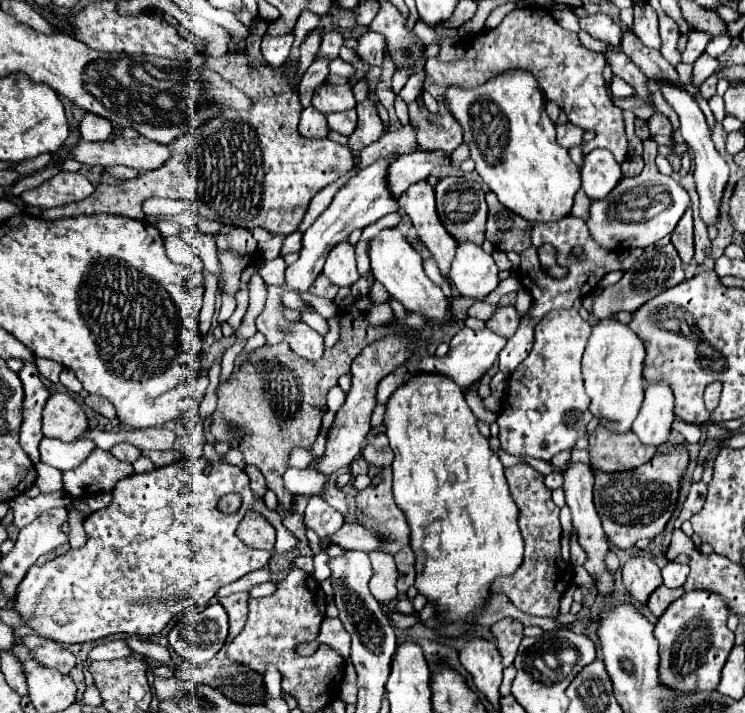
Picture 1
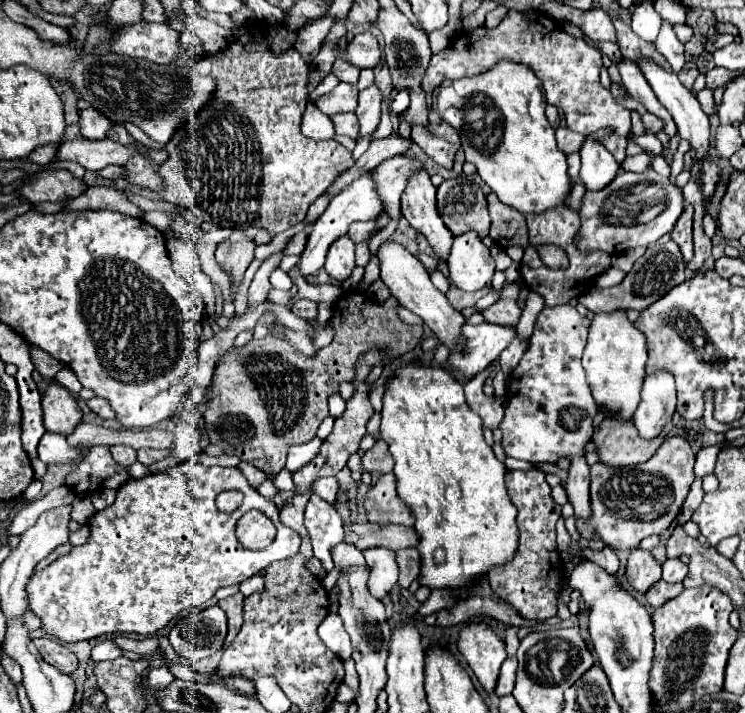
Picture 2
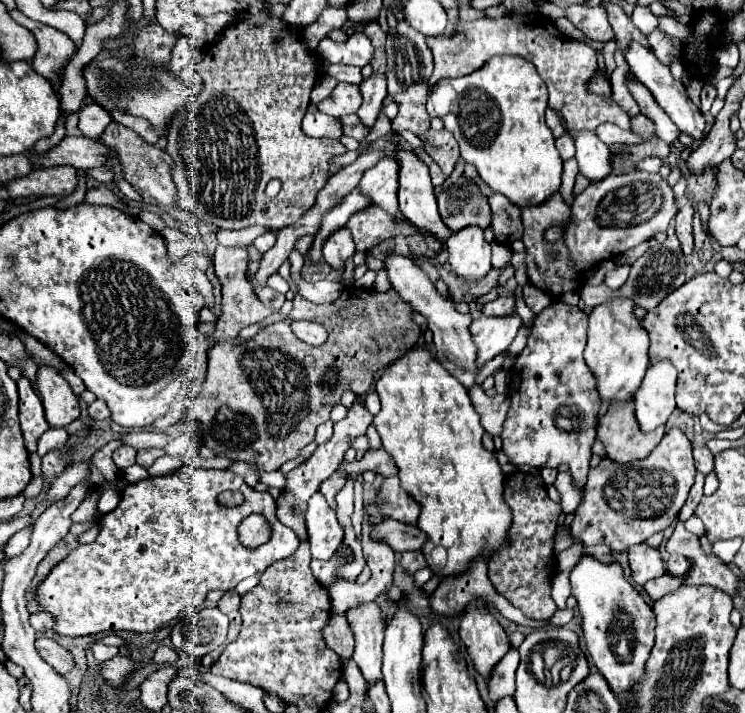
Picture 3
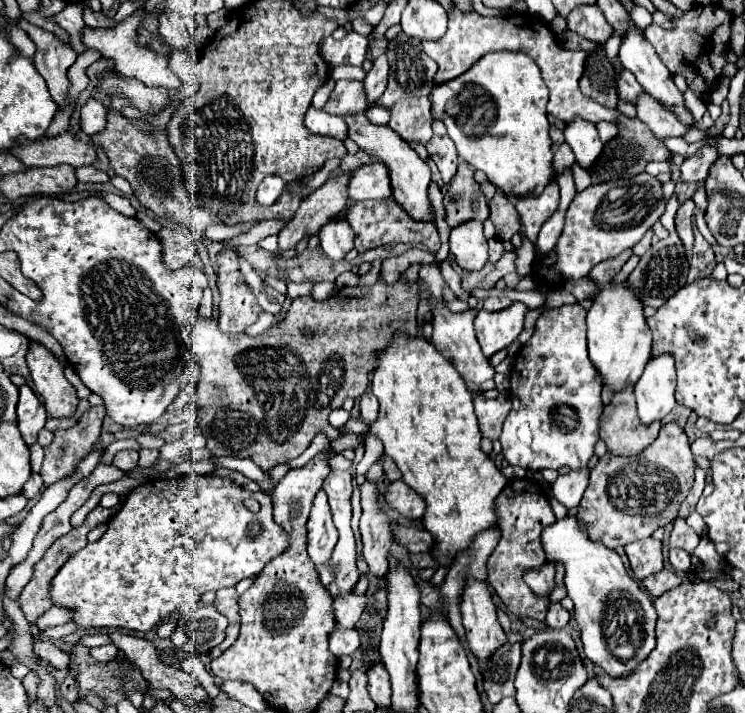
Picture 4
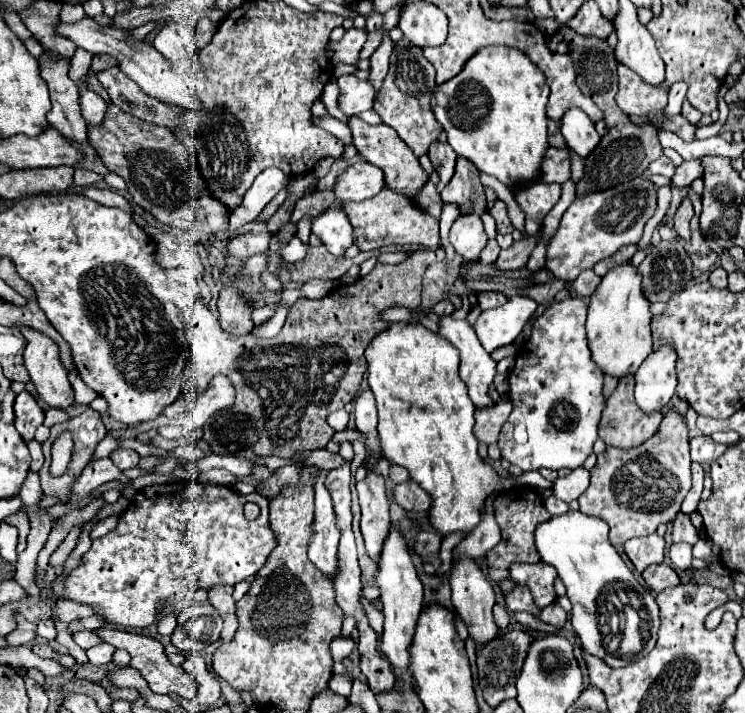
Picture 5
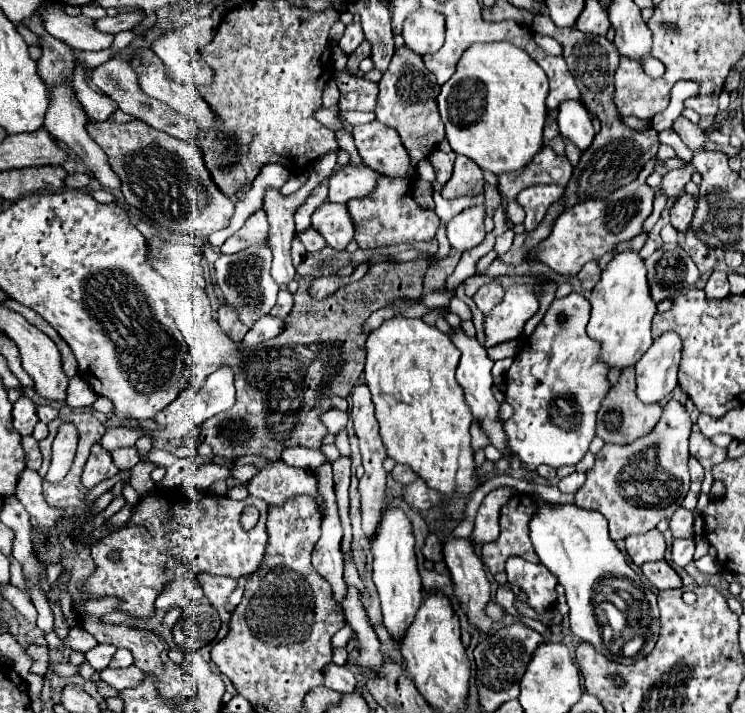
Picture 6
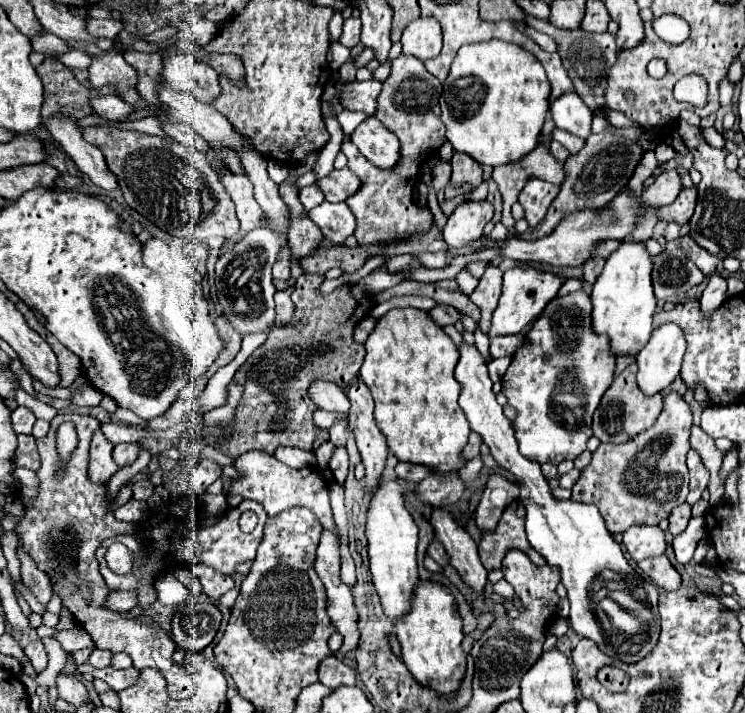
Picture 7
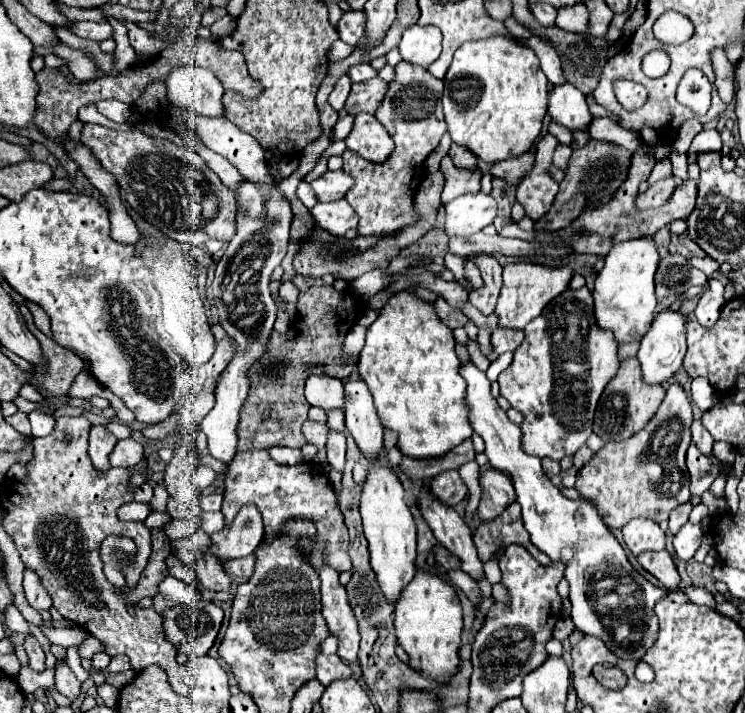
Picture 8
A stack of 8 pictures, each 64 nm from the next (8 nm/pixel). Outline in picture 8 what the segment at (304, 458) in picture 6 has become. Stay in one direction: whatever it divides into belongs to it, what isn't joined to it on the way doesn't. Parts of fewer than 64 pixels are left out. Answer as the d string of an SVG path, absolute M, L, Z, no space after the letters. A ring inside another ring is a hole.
M272 446L272 448L268 448L268 454L278 464L296 464L296 462L302 462L304 460L302 454L300 454L300 450L296 450L296 448Z

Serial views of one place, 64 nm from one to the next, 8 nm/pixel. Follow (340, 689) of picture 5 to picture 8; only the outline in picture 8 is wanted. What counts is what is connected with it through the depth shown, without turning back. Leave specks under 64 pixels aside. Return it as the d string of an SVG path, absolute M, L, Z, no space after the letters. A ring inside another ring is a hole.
M336 654L332 656L318 656L316 658L316 678L326 686L336 678L348 678L352 676L352 670L348 664L344 664Z

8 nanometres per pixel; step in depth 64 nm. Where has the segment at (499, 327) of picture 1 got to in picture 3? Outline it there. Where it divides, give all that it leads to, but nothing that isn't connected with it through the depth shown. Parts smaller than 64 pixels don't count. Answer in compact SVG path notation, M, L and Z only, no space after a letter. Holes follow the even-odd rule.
M496 298L492 302L486 302L482 306L482 312L486 316L506 316L514 312L514 300L512 298Z

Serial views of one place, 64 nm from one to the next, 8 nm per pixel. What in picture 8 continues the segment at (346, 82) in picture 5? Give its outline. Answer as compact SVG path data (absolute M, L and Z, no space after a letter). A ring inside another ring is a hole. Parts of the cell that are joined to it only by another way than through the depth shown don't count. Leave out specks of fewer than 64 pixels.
M372 78L360 84L352 84L350 96L346 100L346 112L348 114L358 114L358 112L368 112L374 114L384 100L384 92L388 90L388 82L382 78Z

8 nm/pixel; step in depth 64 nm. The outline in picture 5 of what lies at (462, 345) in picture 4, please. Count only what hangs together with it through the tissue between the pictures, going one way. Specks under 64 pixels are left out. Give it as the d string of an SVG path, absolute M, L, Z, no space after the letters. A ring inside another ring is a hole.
M442 316L438 334L460 350L460 380L466 384L472 404L478 410L492 408L496 402L488 396L488 388L496 374L496 362L482 348L476 332L468 326L466 320Z

